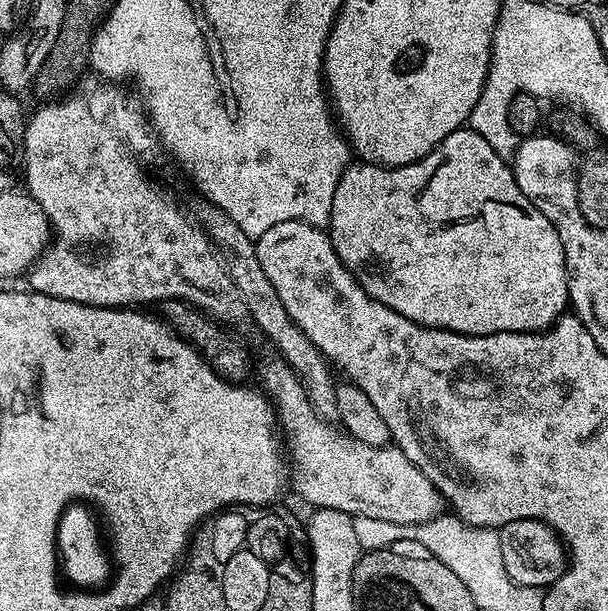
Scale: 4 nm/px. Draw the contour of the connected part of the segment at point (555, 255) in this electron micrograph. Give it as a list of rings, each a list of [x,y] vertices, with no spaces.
[[[469,127],[452,131],[452,135],[440,142],[427,157],[411,165],[347,165],[332,199],[328,232],[336,255],[340,255],[344,267],[348,267],[348,271],[373,301],[384,303],[384,307],[392,307],[392,311],[396,311],[404,319],[412,319],[416,324],[424,325],[428,329],[447,329],[453,333],[468,335],[537,333],[551,328],[568,309],[570,288],[566,282],[566,260],[560,235],[556,235],[556,227],[552,227],[552,223],[548,223],[546,216],[531,203],[528,195],[520,191],[507,158],[496,155],[491,145]]]

